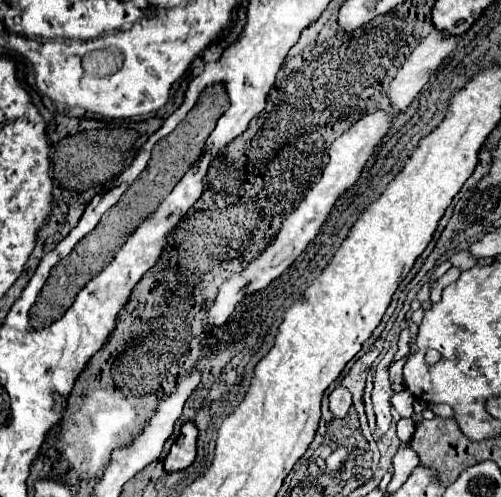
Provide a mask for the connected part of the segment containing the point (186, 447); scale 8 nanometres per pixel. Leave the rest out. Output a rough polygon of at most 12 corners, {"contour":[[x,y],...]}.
{"contour":[[184,422],[164,458],[166,472],[184,470],[196,458],[194,422]]}

